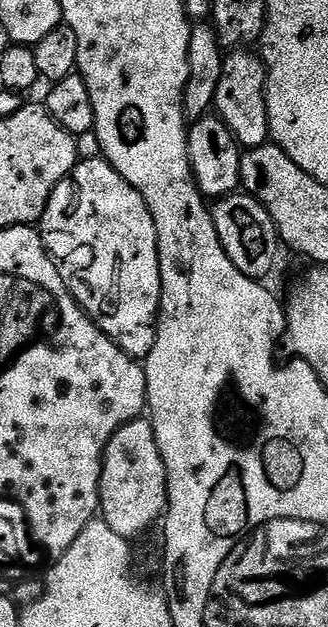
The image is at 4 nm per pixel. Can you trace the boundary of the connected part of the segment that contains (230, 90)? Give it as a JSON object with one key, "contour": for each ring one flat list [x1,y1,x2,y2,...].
{"contour":[[233,49,224,56,217,92,213,98,216,114,229,126,242,148,264,147,269,134,269,118,265,104,265,64,260,54,249,49]]}

